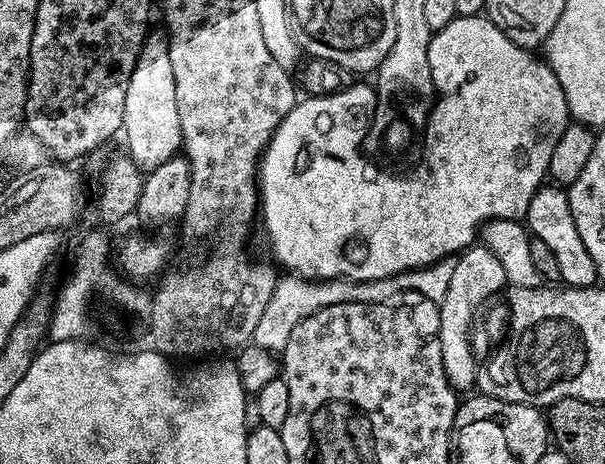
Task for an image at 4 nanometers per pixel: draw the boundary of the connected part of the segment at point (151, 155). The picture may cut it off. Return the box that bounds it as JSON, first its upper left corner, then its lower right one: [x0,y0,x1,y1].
[121,32,182,174]

